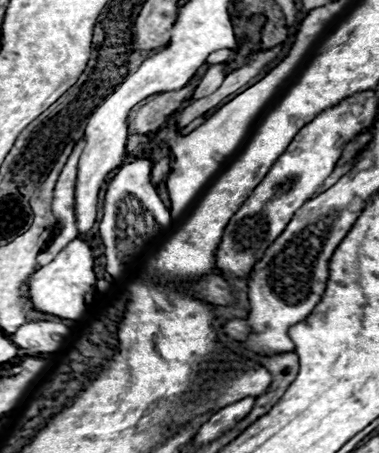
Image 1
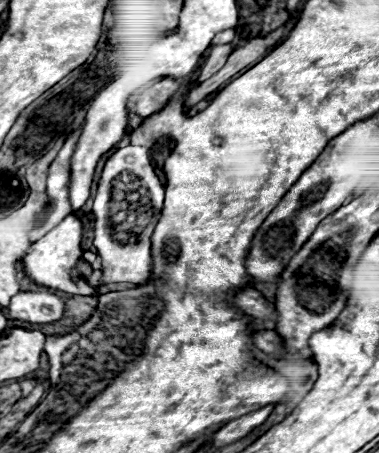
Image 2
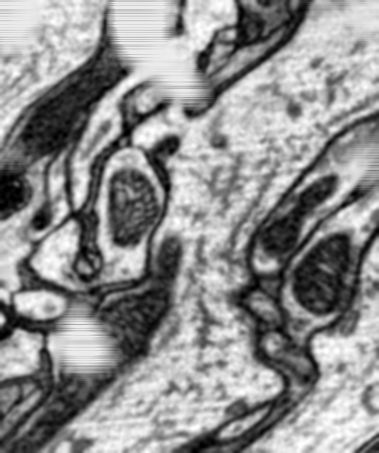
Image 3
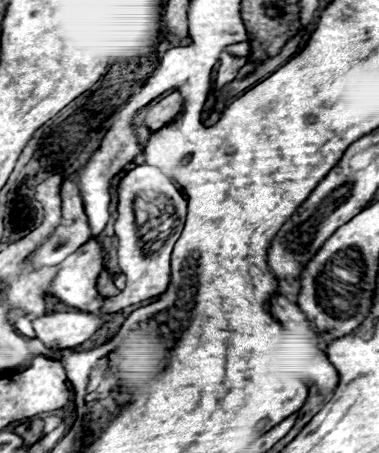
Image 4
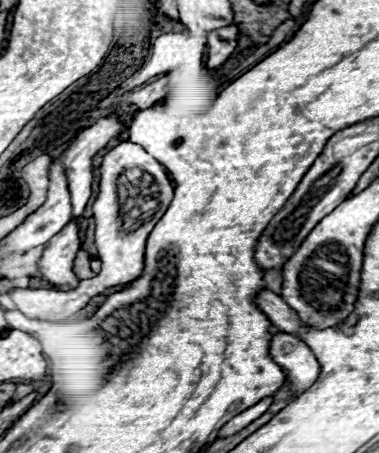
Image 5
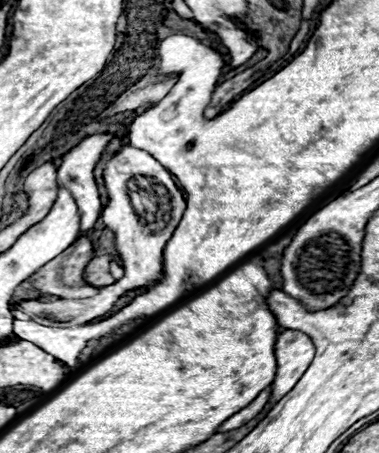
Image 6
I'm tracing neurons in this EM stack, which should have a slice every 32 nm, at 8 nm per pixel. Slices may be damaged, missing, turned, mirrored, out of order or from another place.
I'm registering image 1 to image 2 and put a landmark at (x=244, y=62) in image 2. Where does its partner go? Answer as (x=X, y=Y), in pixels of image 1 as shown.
(x=245, y=80)

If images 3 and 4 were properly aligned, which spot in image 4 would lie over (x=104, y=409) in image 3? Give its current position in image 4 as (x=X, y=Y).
(x=128, y=432)

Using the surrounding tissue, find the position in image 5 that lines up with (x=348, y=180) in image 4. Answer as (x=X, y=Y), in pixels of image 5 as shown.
(x=331, y=167)

